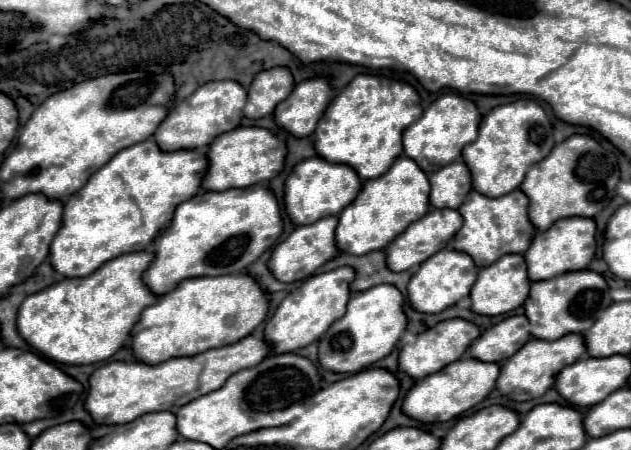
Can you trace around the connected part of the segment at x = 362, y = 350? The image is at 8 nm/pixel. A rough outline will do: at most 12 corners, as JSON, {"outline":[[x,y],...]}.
{"outline":[[399,288],[357,292],[319,338],[319,362],[359,372],[407,328]]}

